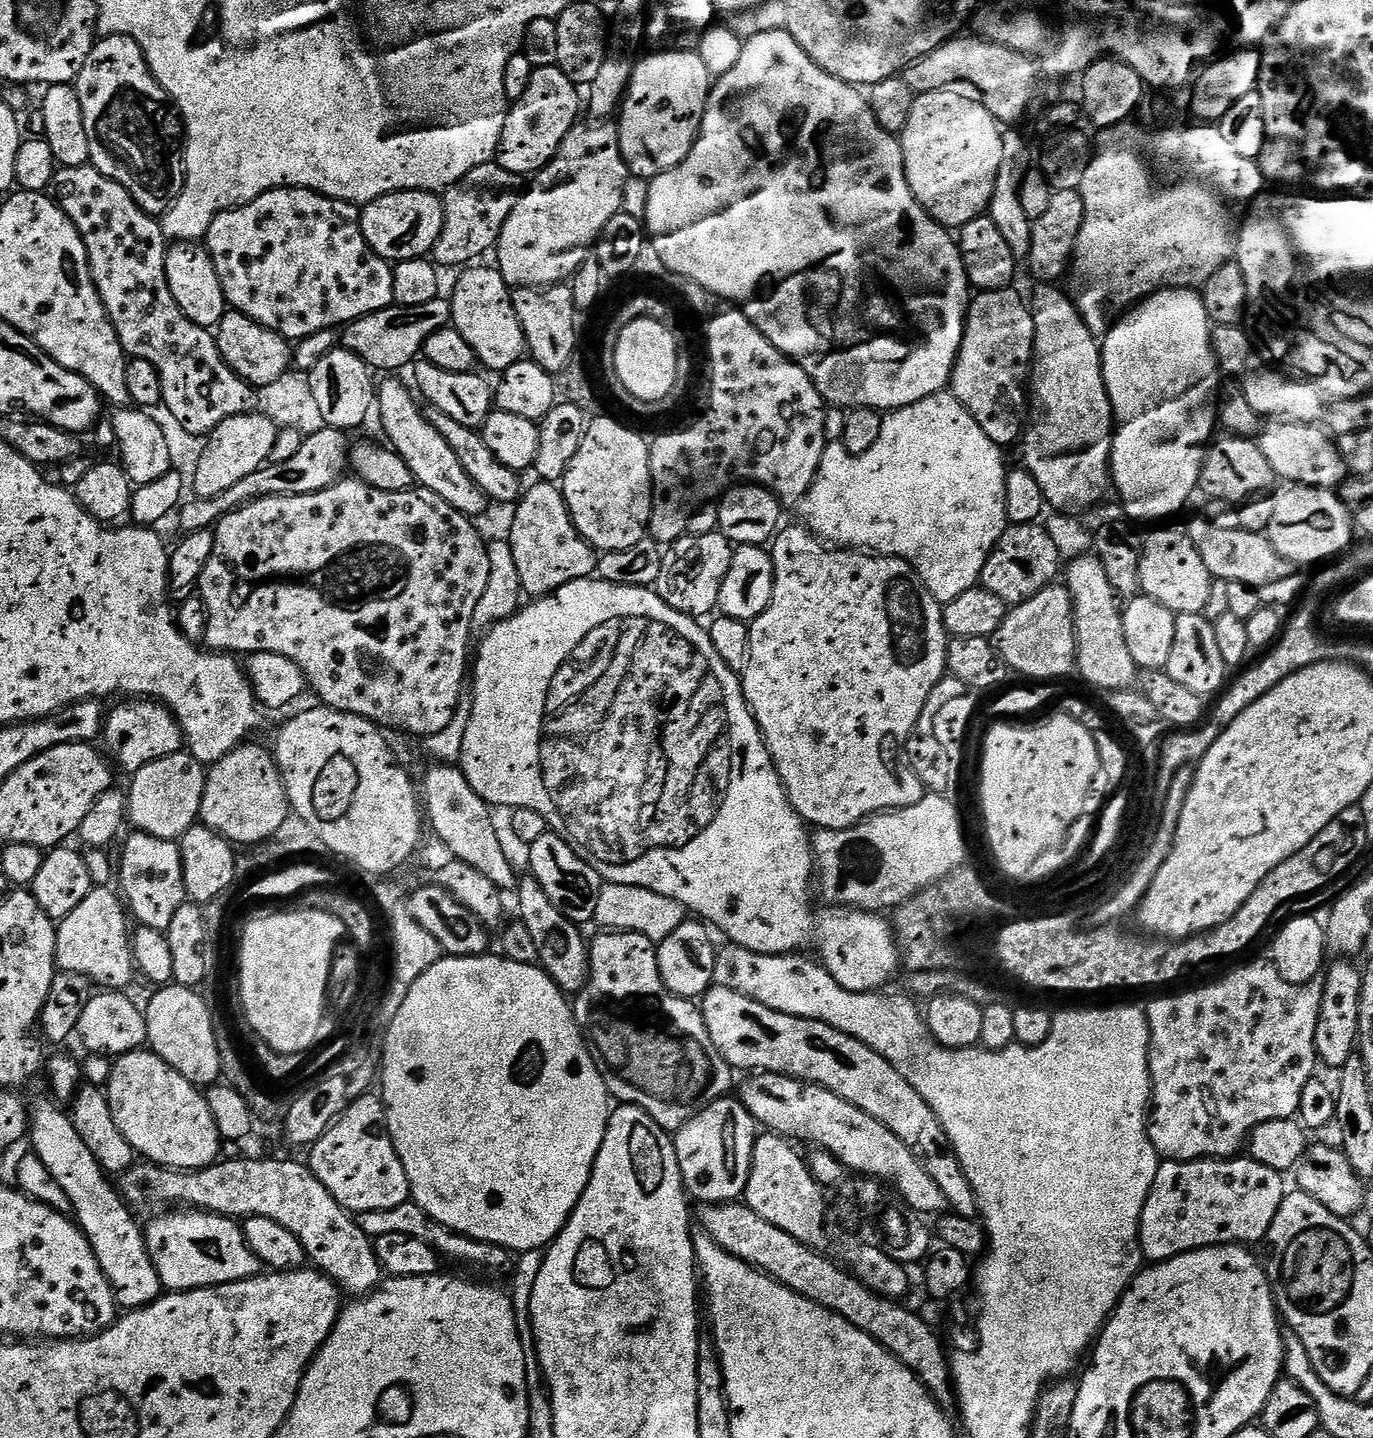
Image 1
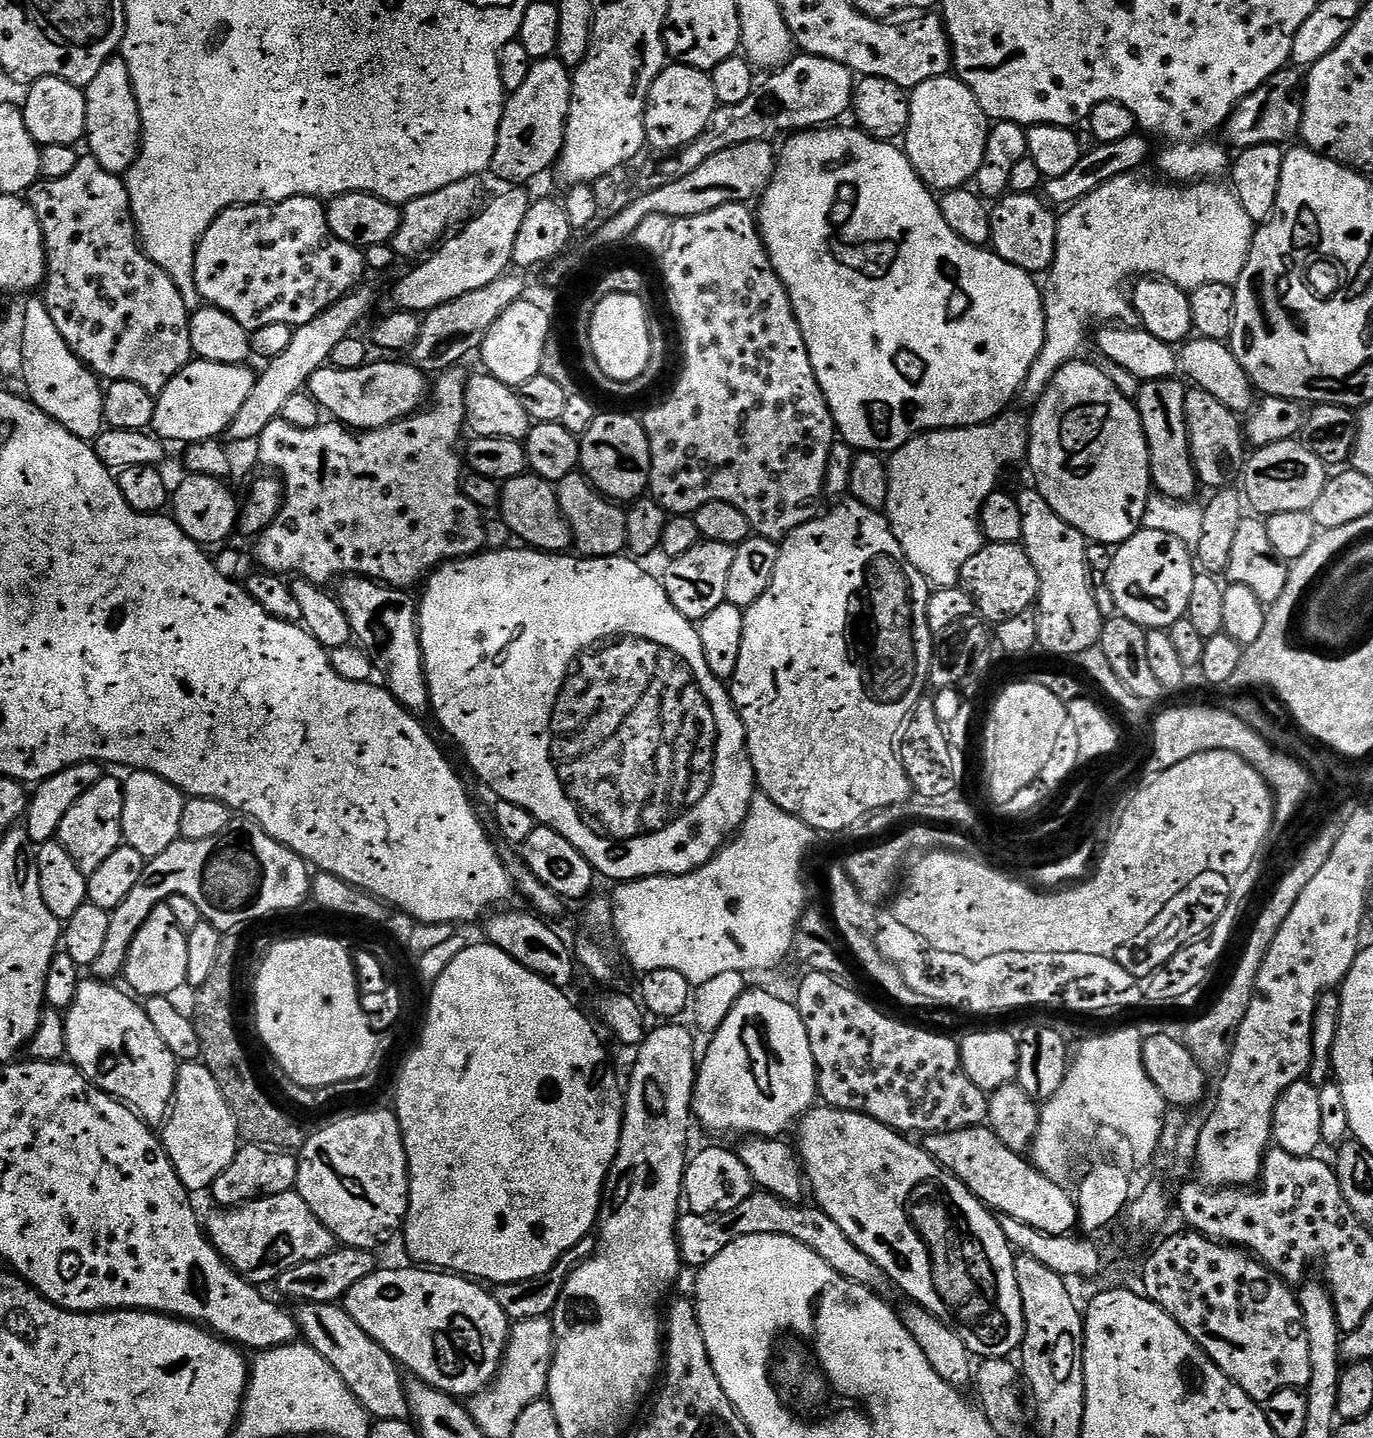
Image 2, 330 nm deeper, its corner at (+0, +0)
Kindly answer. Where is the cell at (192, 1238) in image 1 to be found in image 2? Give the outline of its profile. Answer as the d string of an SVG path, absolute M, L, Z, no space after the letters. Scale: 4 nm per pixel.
M296 1304L294 1308L296 1326L303 1343L309 1344L346 1382L346 1386L358 1398L373 1421L408 1420L408 1390L402 1369L395 1358L381 1344L374 1342L354 1318L350 1318L347 1307L334 1304Z

